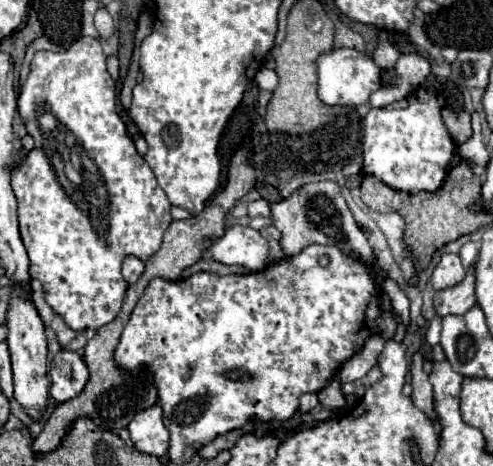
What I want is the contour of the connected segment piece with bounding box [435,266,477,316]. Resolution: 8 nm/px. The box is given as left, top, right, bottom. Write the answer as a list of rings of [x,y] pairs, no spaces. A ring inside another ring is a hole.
[[[469,266],[465,278],[445,290],[439,290],[435,294],[435,310],[441,316],[447,314],[461,314],[467,312],[477,302],[475,296],[475,266]]]

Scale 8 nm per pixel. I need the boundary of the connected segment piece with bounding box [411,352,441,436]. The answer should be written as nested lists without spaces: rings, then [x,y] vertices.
[[[417,352],[413,356],[413,366],[411,366],[411,374],[413,374],[413,380],[411,380],[411,386],[413,386],[413,394],[411,394],[411,400],[413,404],[425,412],[431,420],[433,420],[433,426],[435,426],[435,432],[437,436],[441,434],[441,424],[439,424],[439,416],[433,408],[433,386],[429,384],[429,378],[427,374],[423,372],[423,356],[421,352]]]

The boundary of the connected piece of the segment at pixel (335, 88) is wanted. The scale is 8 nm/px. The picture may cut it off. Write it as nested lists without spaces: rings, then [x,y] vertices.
[[[335,48],[327,54],[321,54],[317,66],[319,66],[319,98],[327,106],[361,106],[369,102],[371,92],[381,88],[381,68],[377,68],[377,64],[369,56],[353,48]]]

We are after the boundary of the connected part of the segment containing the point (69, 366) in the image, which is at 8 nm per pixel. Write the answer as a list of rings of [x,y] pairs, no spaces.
[[[61,350],[51,360],[49,380],[49,394],[61,404],[75,398],[83,390],[85,382],[89,380],[89,370],[77,352]]]

